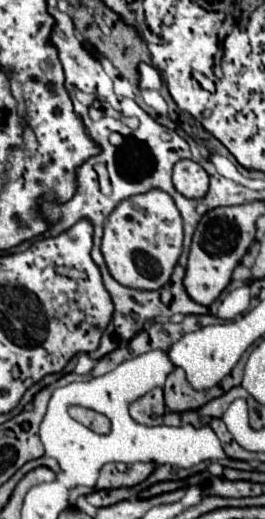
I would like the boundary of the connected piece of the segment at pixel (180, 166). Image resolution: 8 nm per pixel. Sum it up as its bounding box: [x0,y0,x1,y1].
[173,160,209,198]

